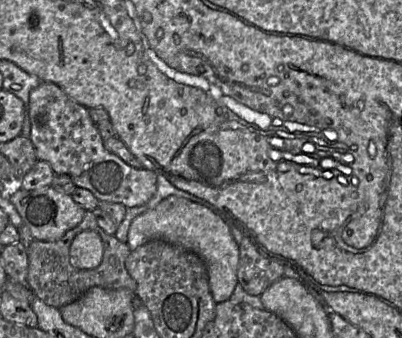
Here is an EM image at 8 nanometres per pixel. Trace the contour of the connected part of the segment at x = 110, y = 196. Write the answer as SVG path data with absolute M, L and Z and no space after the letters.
M40 82L29 95L28 116L31 123L30 140L38 160L47 162L56 175L69 175L76 187L89 190L99 201L119 203L126 208L146 204L157 189L157 174L146 168L134 168L103 146L103 139L92 121L88 109L71 100L52 82Z

